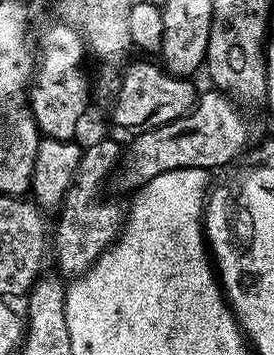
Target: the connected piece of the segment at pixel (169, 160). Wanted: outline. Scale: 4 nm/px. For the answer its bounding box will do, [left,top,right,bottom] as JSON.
[128,88,250,180]

